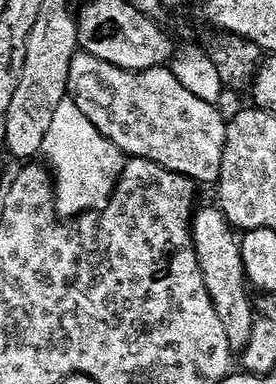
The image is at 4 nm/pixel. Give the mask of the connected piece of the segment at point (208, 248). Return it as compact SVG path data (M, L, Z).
M212 206L195 211L192 219L192 243L202 268L202 276L206 280L206 290L212 297L218 320L222 320L222 328L226 328L228 347L233 352L241 352L250 343L251 328L258 318L255 313L252 314L252 302L248 299L250 287L248 279L244 277L240 238L223 210Z

